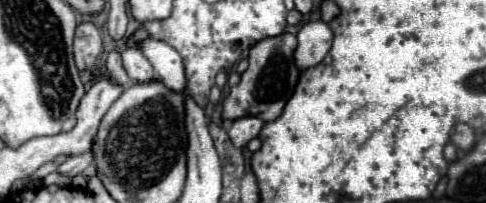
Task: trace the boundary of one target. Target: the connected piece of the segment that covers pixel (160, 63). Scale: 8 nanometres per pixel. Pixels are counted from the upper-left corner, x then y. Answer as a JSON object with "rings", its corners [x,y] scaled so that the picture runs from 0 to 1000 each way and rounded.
{"rings":[[[300,192],[288,212],[288,251],[313,310],[321,389],[329,389],[346,438],[374,448],[383,429],[374,281],[366,271],[362,241],[354,241],[350,222],[342,222],[333,202]]]}

